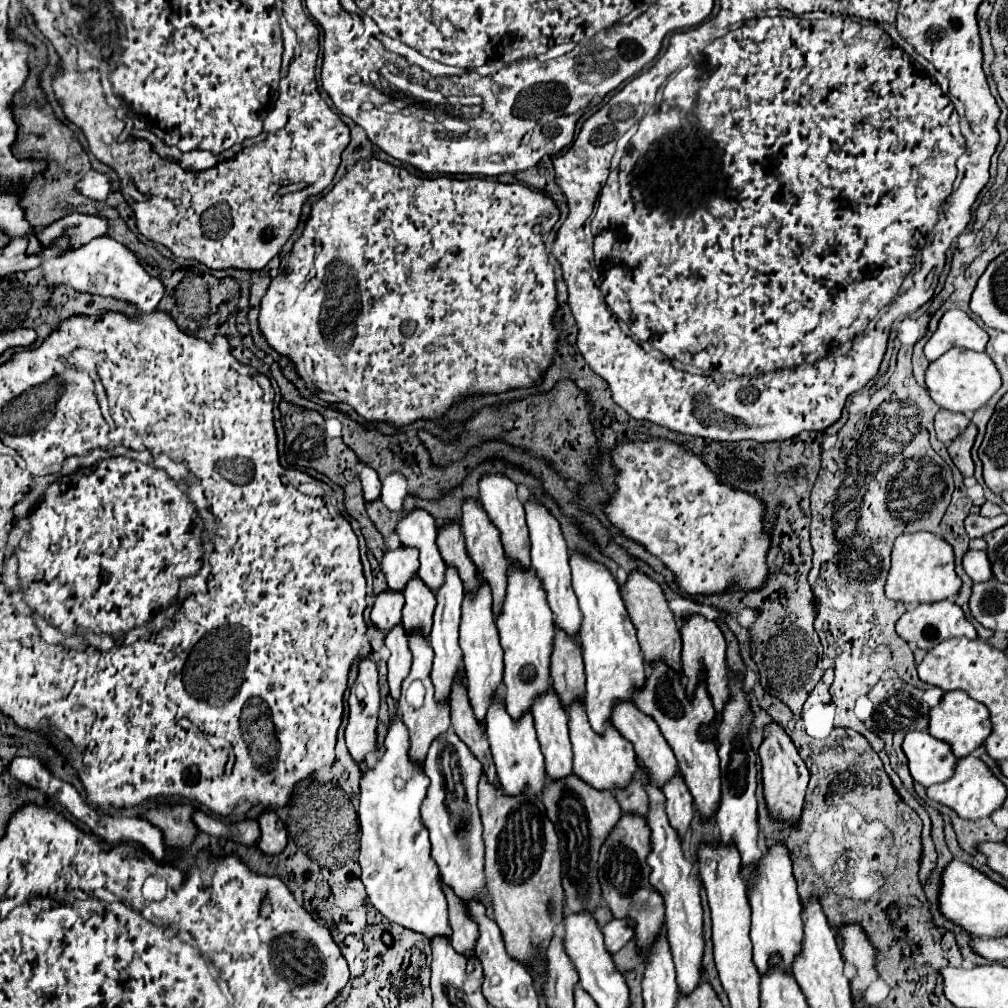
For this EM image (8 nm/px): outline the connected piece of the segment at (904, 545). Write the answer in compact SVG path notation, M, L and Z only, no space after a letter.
M931 532L903 534L895 540L891 554L891 570L885 584L885 594L891 600L901 600L905 604L921 602L941 602L955 600L961 588L961 578L955 572L955 556L951 544L937 538Z

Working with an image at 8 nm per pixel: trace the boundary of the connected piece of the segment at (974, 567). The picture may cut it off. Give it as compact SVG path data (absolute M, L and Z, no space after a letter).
M969 550L963 558L963 568L967 572L967 576L977 584L977 582L987 582L993 578L993 570L991 570L991 564L987 560L987 554L985 552L975 552L975 550Z

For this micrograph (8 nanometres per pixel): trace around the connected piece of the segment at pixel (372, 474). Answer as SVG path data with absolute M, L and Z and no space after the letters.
M357 462L357 472L359 472L359 480L365 492L365 500L371 502L381 494L381 482L377 472L367 464L367 462Z

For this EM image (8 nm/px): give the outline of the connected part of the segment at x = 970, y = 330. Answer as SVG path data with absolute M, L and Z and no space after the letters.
M949 310L939 322L939 328L925 344L927 360L937 360L947 350L959 346L975 352L985 352L989 334L963 310Z

